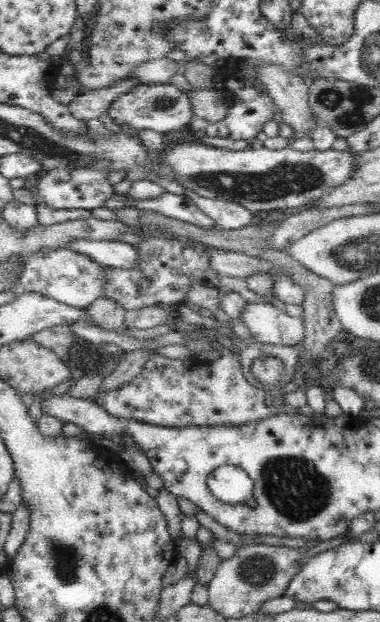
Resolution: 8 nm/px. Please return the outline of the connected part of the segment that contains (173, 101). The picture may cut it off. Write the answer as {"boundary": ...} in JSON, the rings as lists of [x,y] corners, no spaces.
{"boundary":[[[172,83],[169,84],[143,84],[134,86],[127,94],[119,96],[113,106],[109,108],[108,115],[119,126],[130,126],[137,130],[153,130],[157,134],[164,134],[174,130],[187,129],[191,122],[193,107],[188,92],[181,92]]]}

